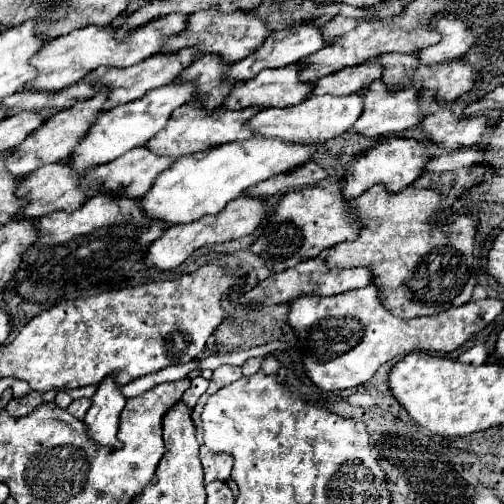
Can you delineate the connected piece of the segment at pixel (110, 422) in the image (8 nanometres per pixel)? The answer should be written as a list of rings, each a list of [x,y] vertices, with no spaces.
[[[108,376],[100,382],[96,394],[92,396],[92,406],[84,418],[88,426],[88,436],[104,446],[116,446],[116,432],[118,432],[118,418],[124,408],[126,398],[120,392],[114,376]]]

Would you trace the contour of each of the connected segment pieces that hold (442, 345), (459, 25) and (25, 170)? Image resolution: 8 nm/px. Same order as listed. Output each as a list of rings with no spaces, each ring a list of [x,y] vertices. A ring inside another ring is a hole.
[[[368,284],[358,290],[348,290],[336,296],[302,296],[290,306],[288,322],[300,338],[304,368],[310,380],[326,390],[344,390],[366,384],[376,370],[400,354],[422,352],[452,352],[462,346],[472,334],[484,330],[502,312],[500,298],[470,300],[434,316],[394,318],[384,308],[382,288]]]
[[[438,18],[434,26],[442,32],[442,40],[418,52],[422,64],[440,64],[462,58],[470,46],[474,46],[474,30],[458,18]]]
[[[102,88],[94,98],[86,100],[86,102],[78,102],[70,110],[62,110],[62,112],[54,114],[52,118],[48,118],[38,130],[34,130],[34,134],[30,134],[30,138],[26,138],[20,146],[16,146],[12,150],[10,162],[6,162],[8,170],[14,176],[28,176],[30,172],[38,170],[40,166],[62,162],[62,160],[70,158],[70,154],[78,146],[78,142],[82,142],[82,138],[86,138],[90,126],[94,124],[94,118],[98,118],[98,114],[104,112],[102,106],[106,102],[106,96],[108,96],[108,90]]]

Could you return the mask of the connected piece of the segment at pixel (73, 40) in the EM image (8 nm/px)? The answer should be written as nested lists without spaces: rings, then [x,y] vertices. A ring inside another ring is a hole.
[[[166,14],[160,16],[144,26],[138,26],[134,32],[128,32],[126,38],[116,38],[116,26],[86,26],[80,30],[74,30],[70,34],[58,36],[44,44],[44,48],[32,58],[30,64],[38,68],[38,76],[30,82],[28,88],[34,90],[62,90],[74,82],[80,82],[86,74],[96,70],[98,66],[116,66],[126,68],[132,64],[142,62],[148,56],[154,56],[160,52],[162,42],[168,38],[178,36],[188,24],[186,14]]]

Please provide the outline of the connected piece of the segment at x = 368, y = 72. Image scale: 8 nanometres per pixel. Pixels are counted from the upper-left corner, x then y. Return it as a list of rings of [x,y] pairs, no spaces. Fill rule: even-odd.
[[[368,60],[364,64],[342,68],[334,74],[328,74],[326,78],[320,78],[312,94],[332,94],[332,96],[354,94],[364,90],[366,86],[370,86],[370,82],[378,78],[382,78],[382,66],[378,66],[376,60]]]

